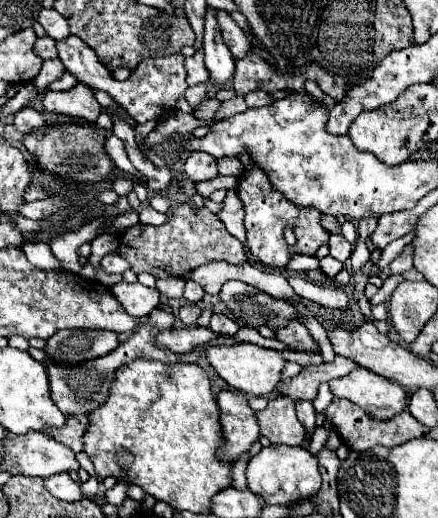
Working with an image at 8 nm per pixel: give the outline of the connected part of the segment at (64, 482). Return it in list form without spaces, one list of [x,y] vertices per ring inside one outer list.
[[[56,474],[56,476],[46,478],[44,488],[52,496],[56,496],[58,500],[64,500],[64,502],[76,502],[76,500],[86,498],[80,490],[80,484],[76,484],[68,474]]]

